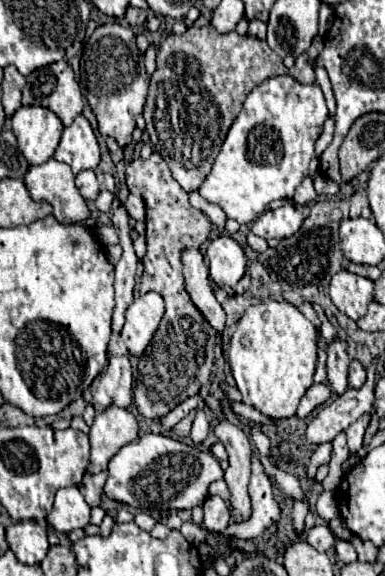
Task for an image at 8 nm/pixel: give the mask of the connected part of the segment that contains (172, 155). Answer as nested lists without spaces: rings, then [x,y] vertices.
[[[212,24],[194,28],[190,26],[184,34],[170,34],[156,52],[156,72],[150,78],[148,96],[144,104],[144,118],[146,118],[146,132],[150,136],[150,142],[154,150],[166,160],[166,164],[172,170],[174,180],[184,190],[198,190],[206,174],[210,172],[214,158],[220,152],[222,140],[226,138],[226,132],[230,130],[232,122],[236,120],[246,96],[254,86],[258,86],[262,80],[278,74],[290,74],[296,80],[310,84],[314,82],[314,70],[308,66],[308,56],[302,54],[296,58],[296,66],[288,70],[282,64],[282,58],[266,44],[266,40],[252,38],[248,34],[240,36],[236,32],[220,34]]]

